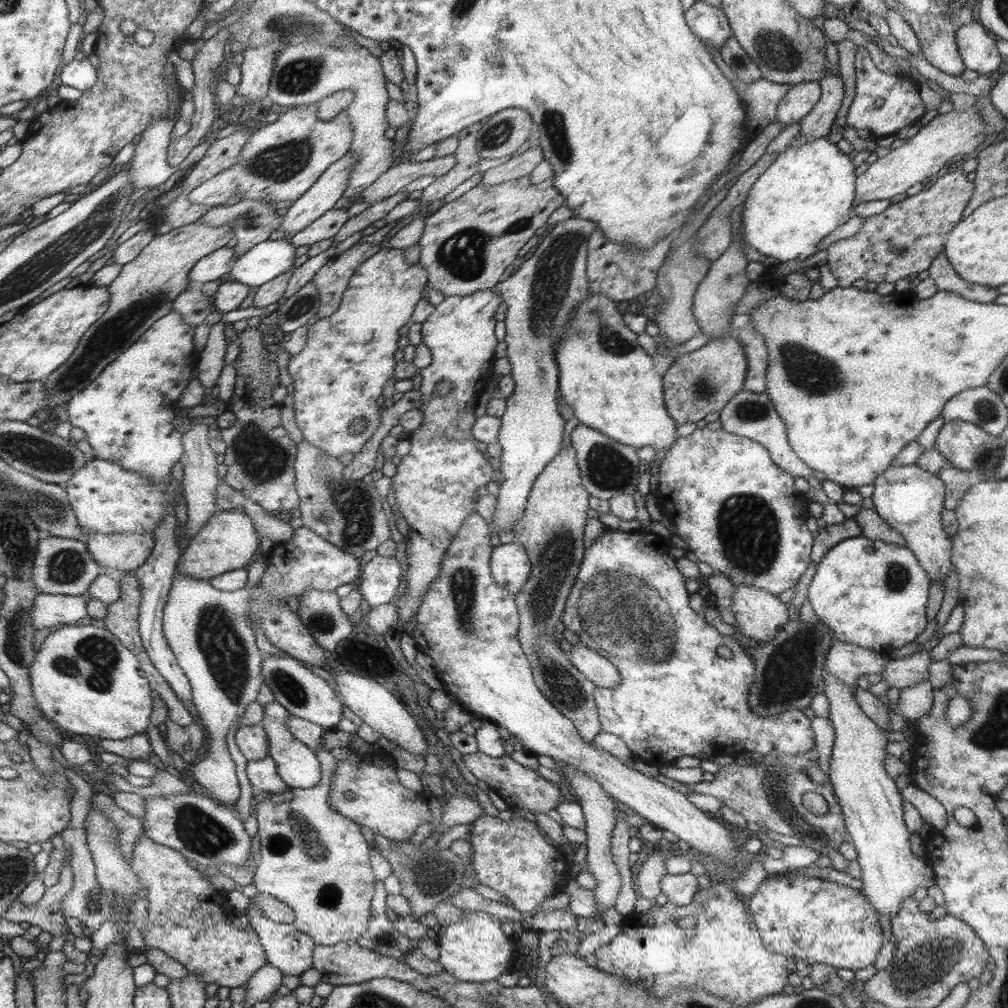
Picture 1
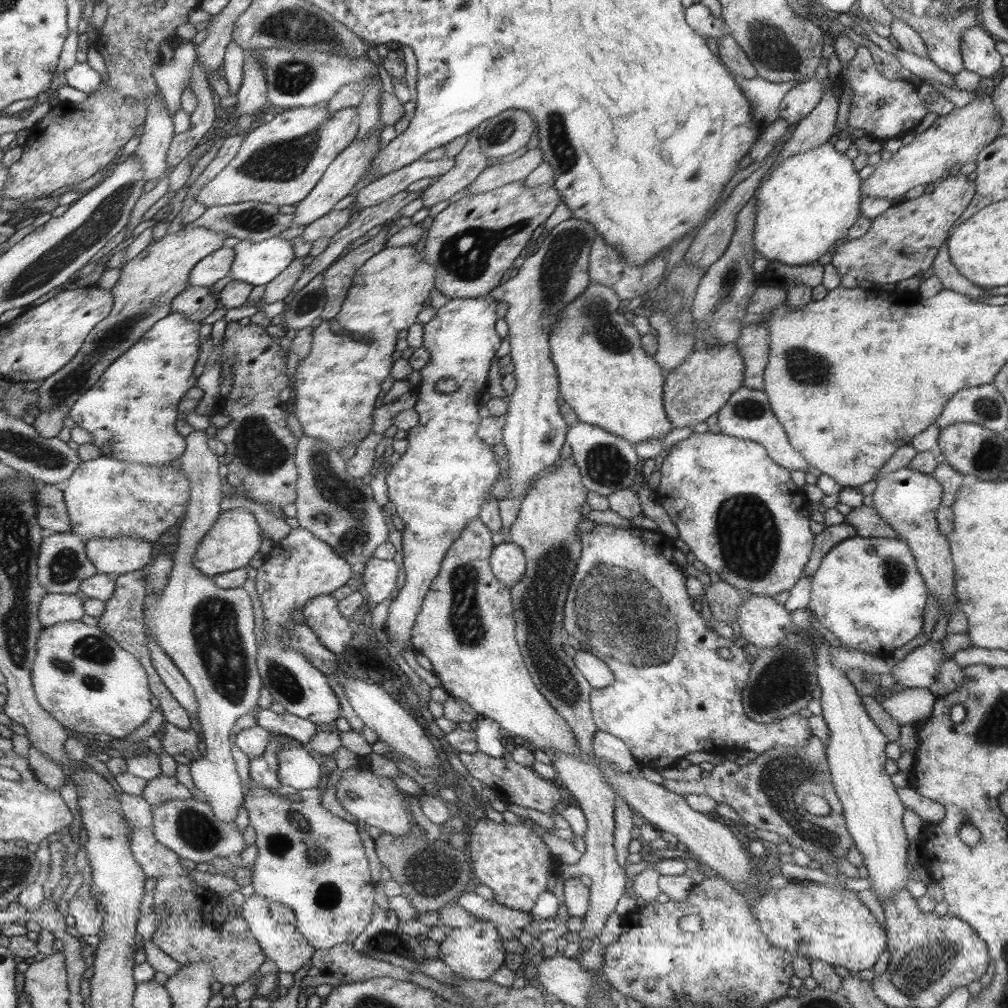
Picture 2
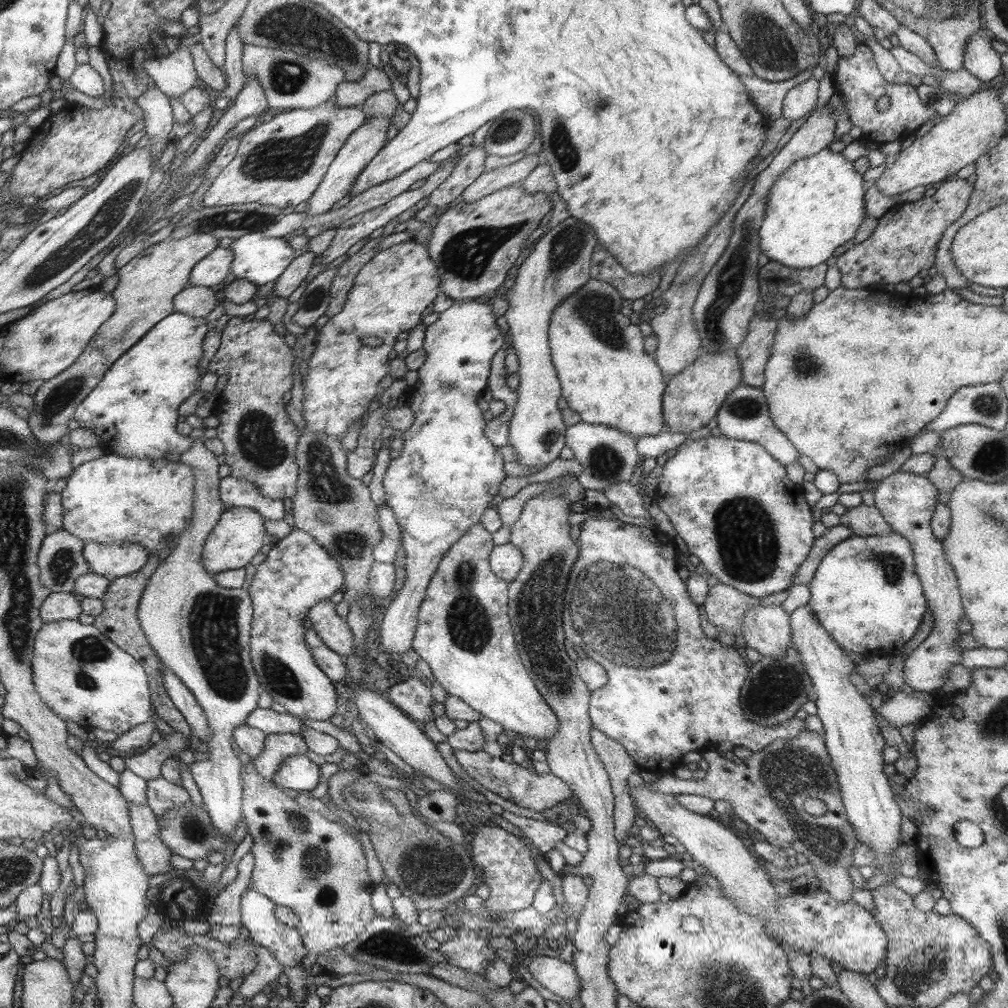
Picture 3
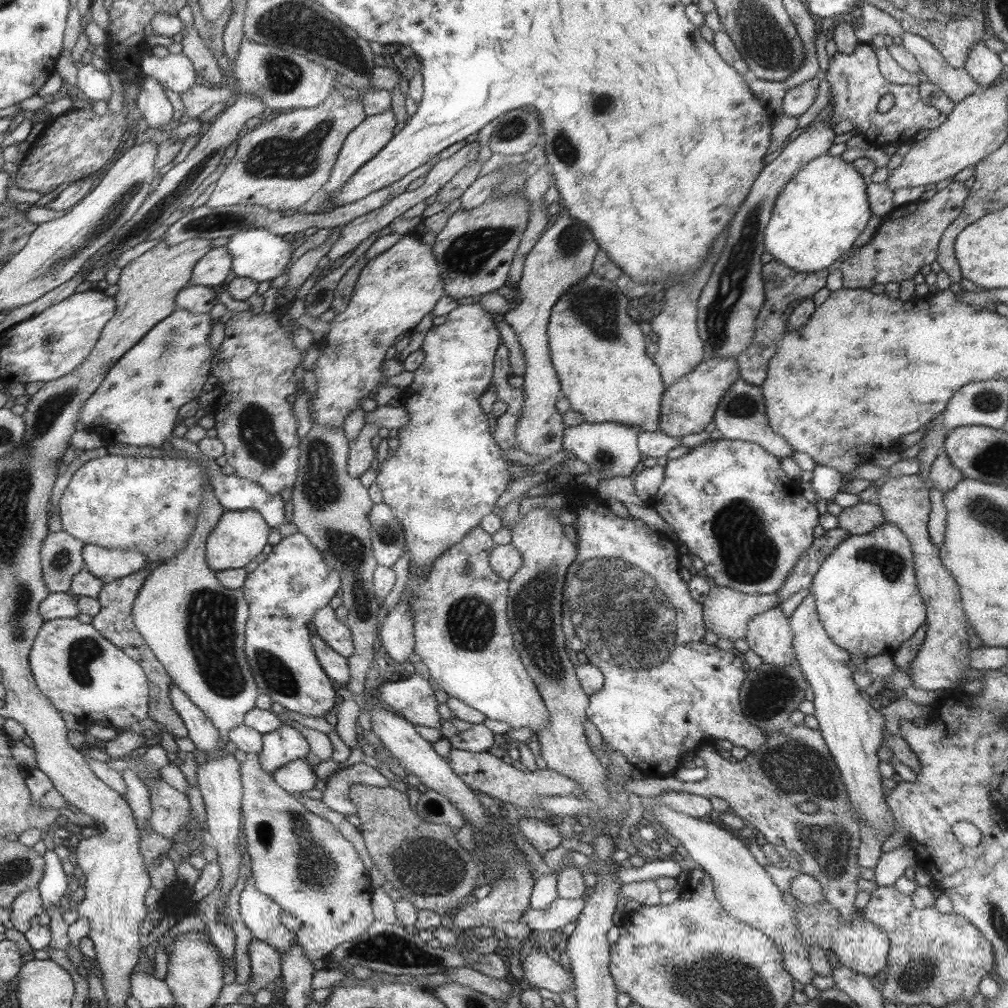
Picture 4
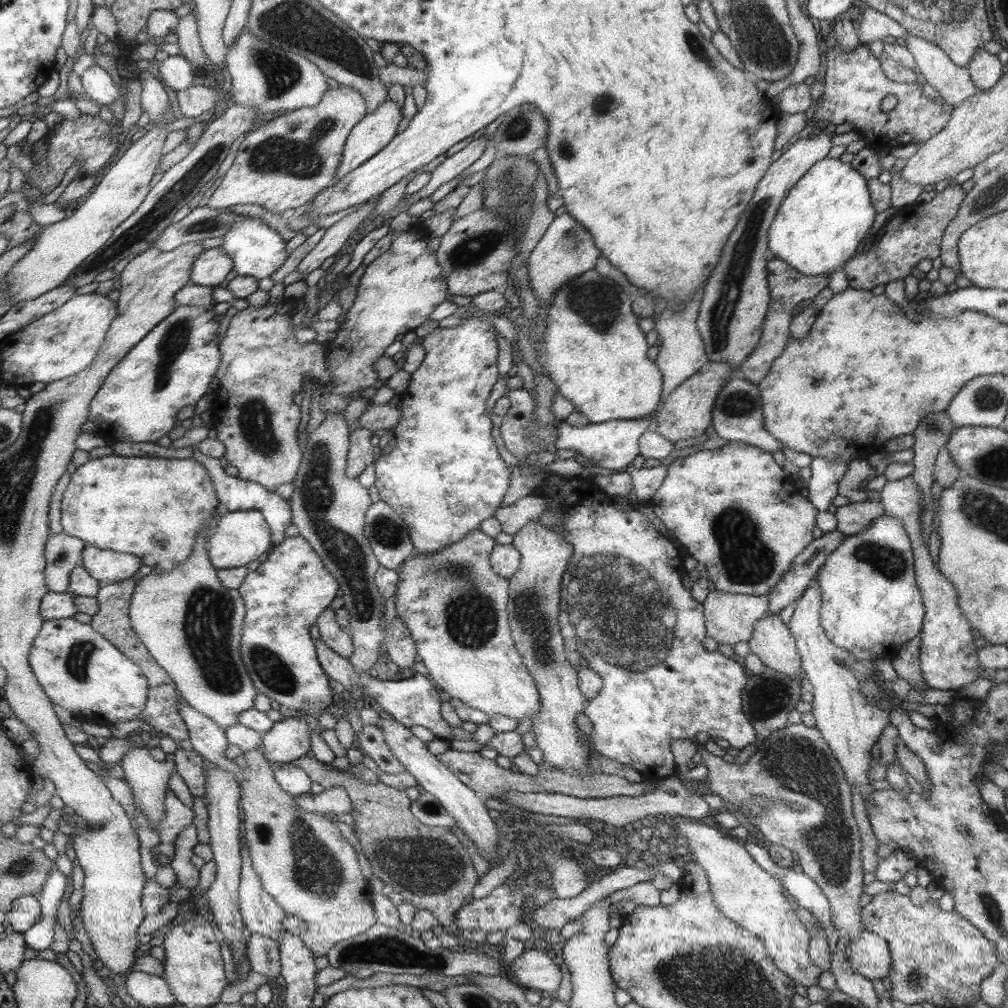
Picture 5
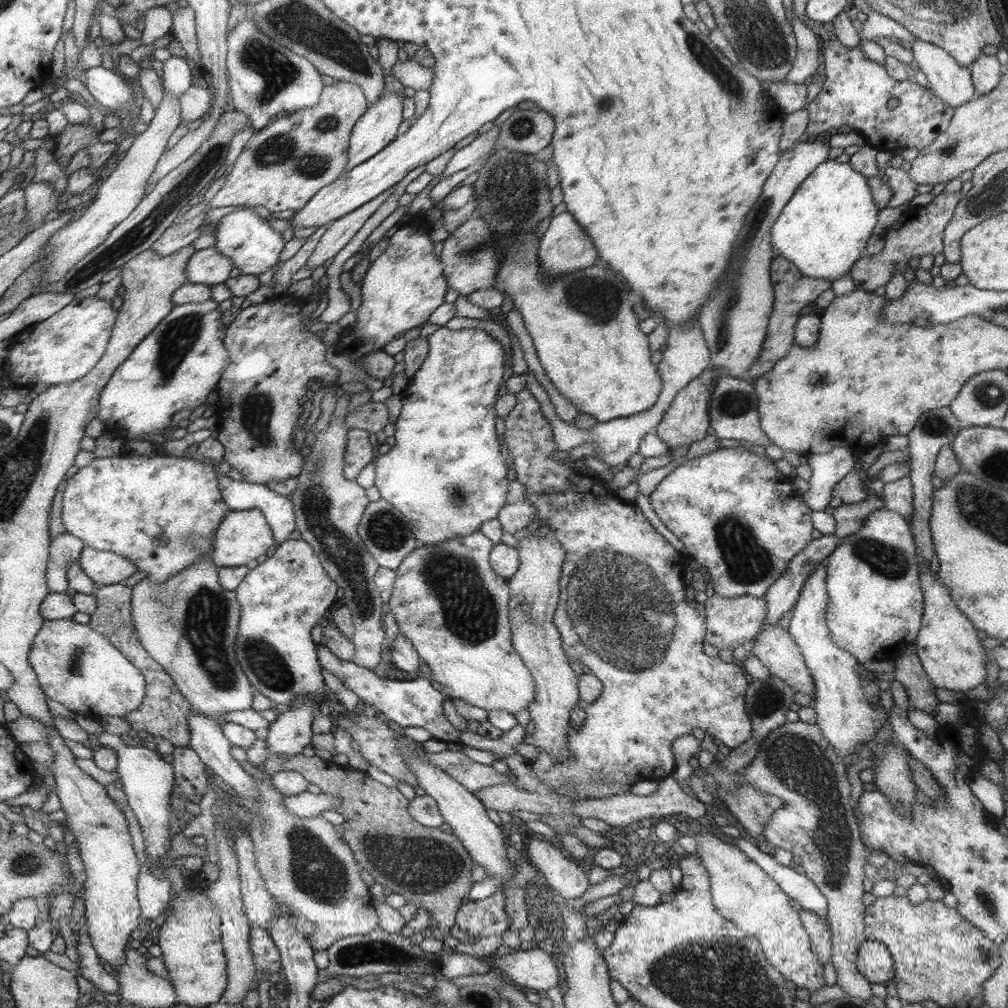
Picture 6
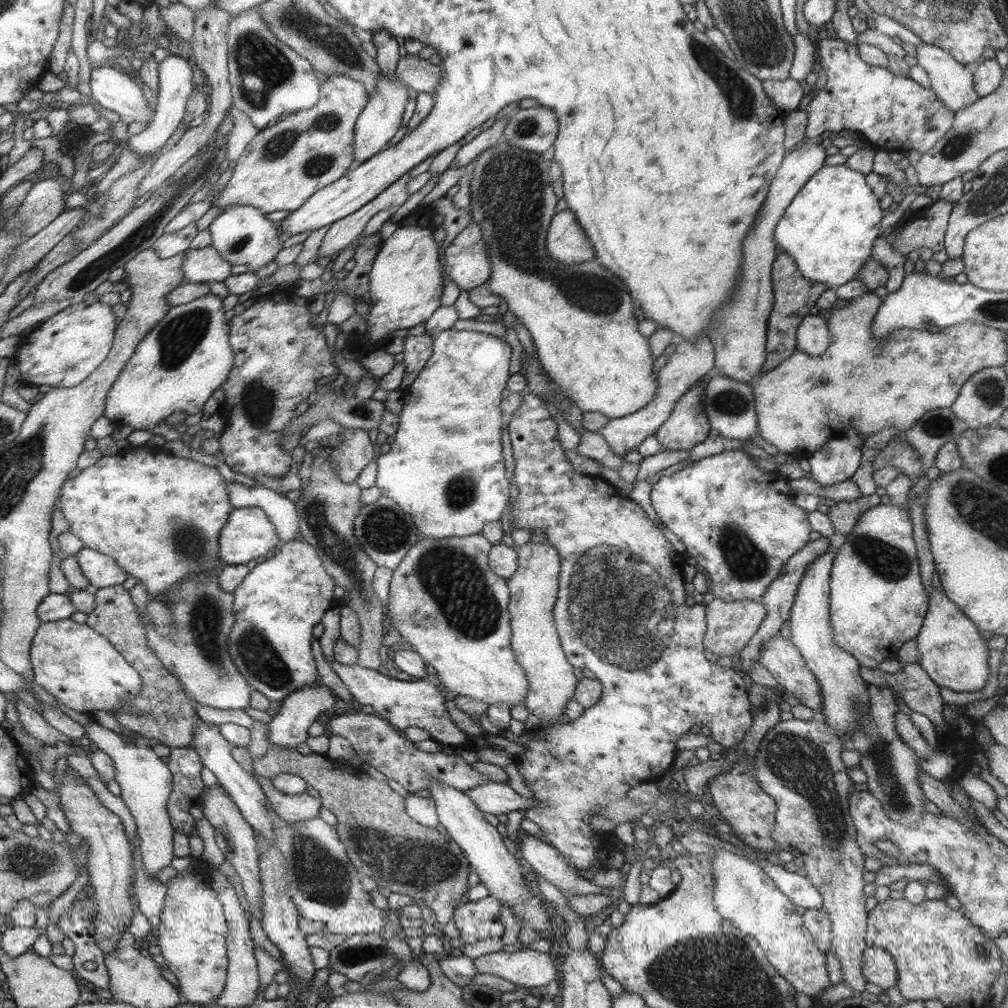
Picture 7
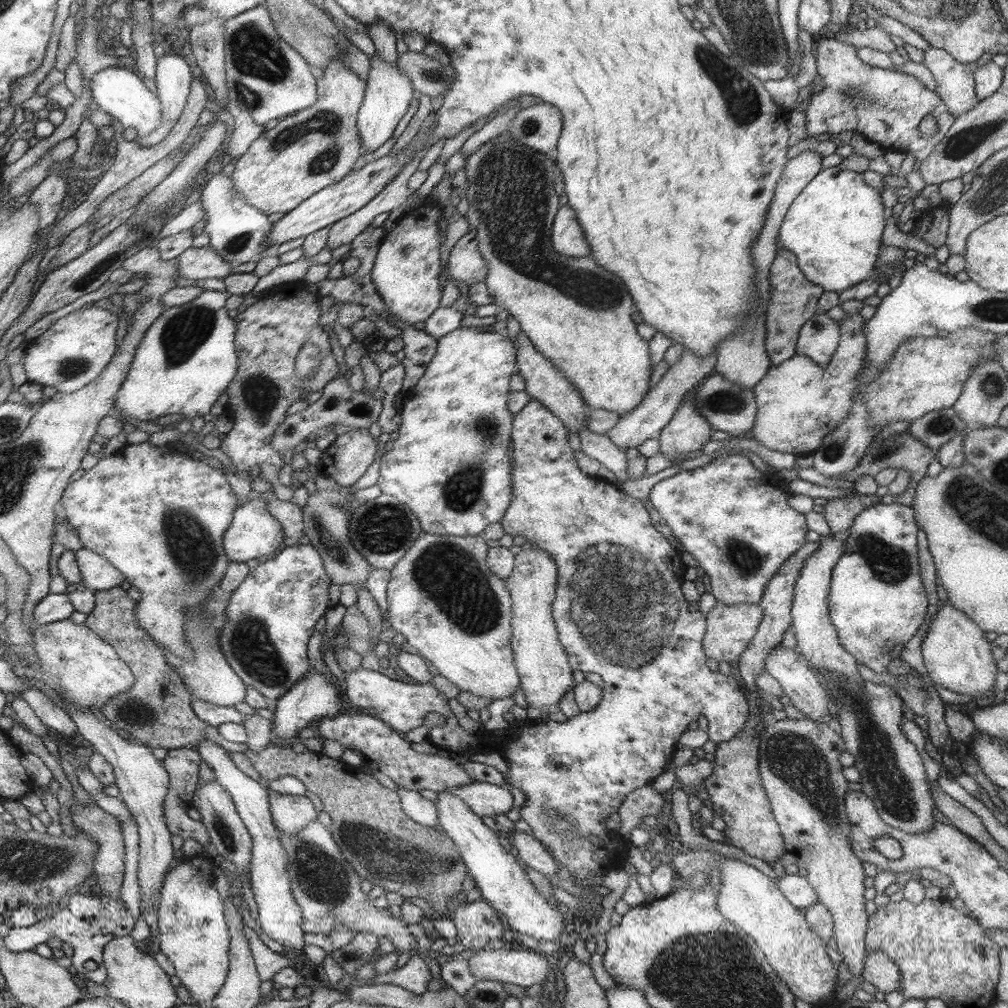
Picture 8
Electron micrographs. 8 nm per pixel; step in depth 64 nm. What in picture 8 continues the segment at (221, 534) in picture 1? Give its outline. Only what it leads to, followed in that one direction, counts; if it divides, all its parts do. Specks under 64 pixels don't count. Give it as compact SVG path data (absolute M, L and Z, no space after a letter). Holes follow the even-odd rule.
M253 498L235 511L235 519L226 533L224 546L231 562L246 563L246 560L262 558L266 554L271 557L274 550L278 552L284 538L284 528L280 526L280 522L274 516L270 516L266 502L262 498Z

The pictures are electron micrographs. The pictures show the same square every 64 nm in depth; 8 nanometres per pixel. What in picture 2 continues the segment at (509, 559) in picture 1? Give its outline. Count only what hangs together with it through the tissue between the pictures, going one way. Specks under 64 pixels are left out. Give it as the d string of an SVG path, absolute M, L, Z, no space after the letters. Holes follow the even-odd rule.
M512 542L495 546L491 555L491 570L495 578L507 587L518 584L527 572L527 558L523 548Z

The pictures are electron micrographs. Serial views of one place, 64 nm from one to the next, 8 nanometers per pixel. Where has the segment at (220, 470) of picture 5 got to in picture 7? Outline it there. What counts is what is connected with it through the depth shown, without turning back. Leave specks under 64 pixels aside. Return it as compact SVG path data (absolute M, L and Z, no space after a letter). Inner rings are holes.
M227 482L226 488L228 488L228 500L232 506L236 506L236 509L258 506L274 524L280 540L284 540L286 544L296 539L300 533L296 503L282 494L277 494L274 489L264 488L262 485L247 488L241 483Z

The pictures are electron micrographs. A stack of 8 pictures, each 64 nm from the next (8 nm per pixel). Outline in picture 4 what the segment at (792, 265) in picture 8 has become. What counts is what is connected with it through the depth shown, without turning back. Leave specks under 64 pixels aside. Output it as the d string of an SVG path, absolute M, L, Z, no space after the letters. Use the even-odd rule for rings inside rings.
M772 259L764 265L763 281L768 282L768 294L756 321L755 340L752 341L751 346L737 355L736 358L739 363L740 378L757 387L767 380L767 370L771 358L779 352L779 342L784 338L788 329L787 320L784 320L784 314L786 314L788 306L792 302L796 302L796 300L812 298L821 289L824 289L826 287L826 278L828 278L830 272L831 270L808 273L797 271L776 259Z

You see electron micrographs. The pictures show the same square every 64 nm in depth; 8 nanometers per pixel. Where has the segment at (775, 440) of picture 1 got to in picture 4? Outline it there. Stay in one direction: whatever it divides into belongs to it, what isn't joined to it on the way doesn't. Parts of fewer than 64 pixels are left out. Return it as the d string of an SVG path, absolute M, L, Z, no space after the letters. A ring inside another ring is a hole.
M740 378L722 396L719 406L716 409L714 427L722 432L723 438L735 441L755 442L764 450L775 454L777 457L791 457L794 453L791 443L783 435L776 434L771 429L767 418L767 407L763 391L760 387L754 386Z

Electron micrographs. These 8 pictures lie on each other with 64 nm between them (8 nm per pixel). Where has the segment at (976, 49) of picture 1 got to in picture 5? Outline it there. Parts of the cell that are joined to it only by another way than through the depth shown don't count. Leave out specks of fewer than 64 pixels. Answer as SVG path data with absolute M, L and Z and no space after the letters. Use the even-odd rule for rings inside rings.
M980 50L967 66L972 82L978 91L990 91L1002 80L1002 64L998 56Z

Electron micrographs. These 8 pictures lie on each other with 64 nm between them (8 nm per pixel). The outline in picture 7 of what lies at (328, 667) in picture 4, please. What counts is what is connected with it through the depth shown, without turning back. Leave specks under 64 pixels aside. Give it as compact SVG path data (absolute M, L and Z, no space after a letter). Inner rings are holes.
M330 662L326 663L332 667L332 670L338 674L346 688L350 691L354 701L358 701L362 706L372 706L376 715L387 720L397 730L403 733L410 726L422 728L434 742L442 746L448 744L456 749L469 748L469 735L462 731L446 711L446 699L442 695L441 688L432 684L428 678L418 679L416 681L407 681L403 678L386 678L384 674L370 670L368 667L360 666L358 663L344 666L343 663Z

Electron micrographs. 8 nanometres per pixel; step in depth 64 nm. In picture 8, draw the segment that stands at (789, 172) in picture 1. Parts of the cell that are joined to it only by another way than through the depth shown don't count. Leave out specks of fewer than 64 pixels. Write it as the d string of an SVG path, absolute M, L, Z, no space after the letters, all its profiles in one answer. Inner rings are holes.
M839 166L824 169L791 204L787 216L780 227L782 247L794 253L799 266L808 279L824 288L824 292L842 291L852 288L859 282L864 282L876 266L880 254L880 240L884 232L884 204L880 192L865 182L863 173L852 170L842 170Z

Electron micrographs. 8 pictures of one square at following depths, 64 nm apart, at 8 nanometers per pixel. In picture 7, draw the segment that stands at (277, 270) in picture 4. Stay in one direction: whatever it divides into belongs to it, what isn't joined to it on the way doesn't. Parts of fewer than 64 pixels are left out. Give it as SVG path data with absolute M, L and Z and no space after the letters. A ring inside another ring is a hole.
M239 204L221 206L220 214L207 227L212 239L210 246L219 251L219 254L233 266L249 265L250 272L263 268L274 260L284 241L276 227L277 223L270 221L266 215L253 206Z

